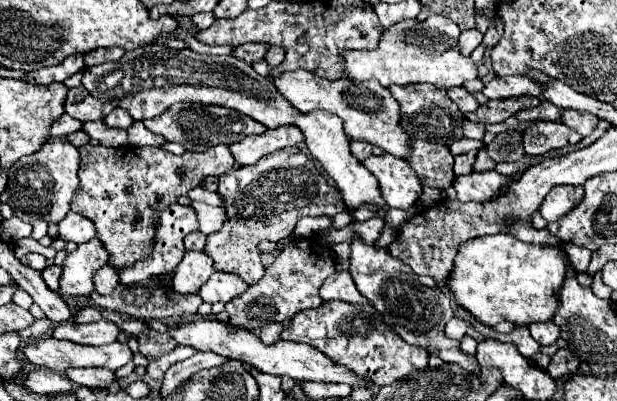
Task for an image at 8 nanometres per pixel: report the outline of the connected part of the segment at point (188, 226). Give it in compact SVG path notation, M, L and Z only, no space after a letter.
M172 204L168 208L164 208L164 212L156 214L156 240L154 240L154 250L148 258L138 260L138 264L132 264L128 268L116 268L118 278L122 284L132 284L132 282L140 282L152 276L160 276L160 274L172 274L176 264L182 260L184 256L184 236L198 230L198 218L192 206L180 206L180 204Z

